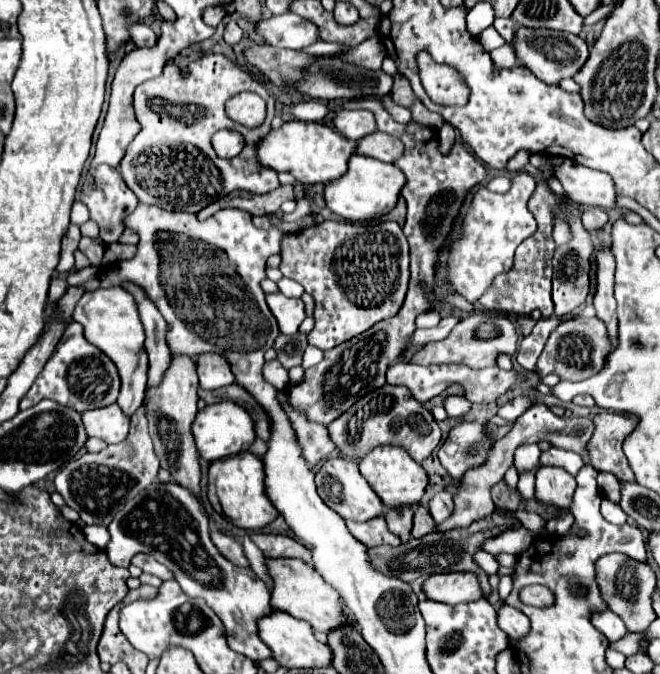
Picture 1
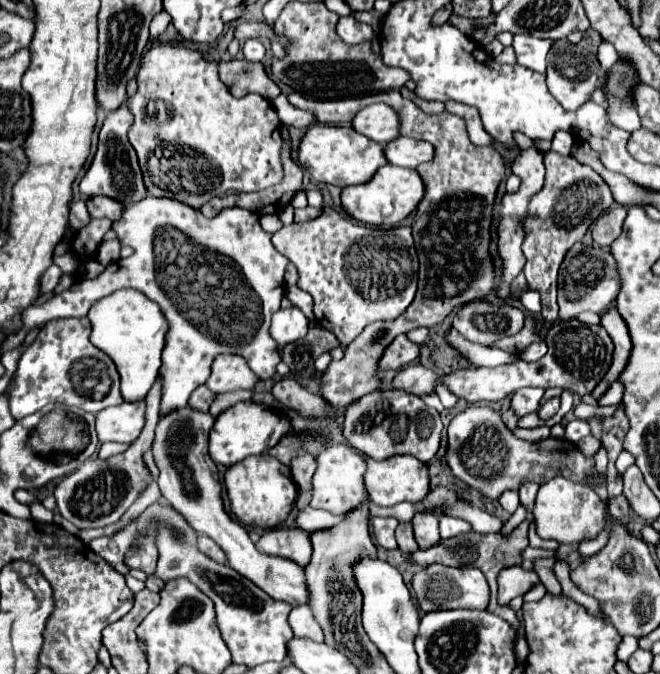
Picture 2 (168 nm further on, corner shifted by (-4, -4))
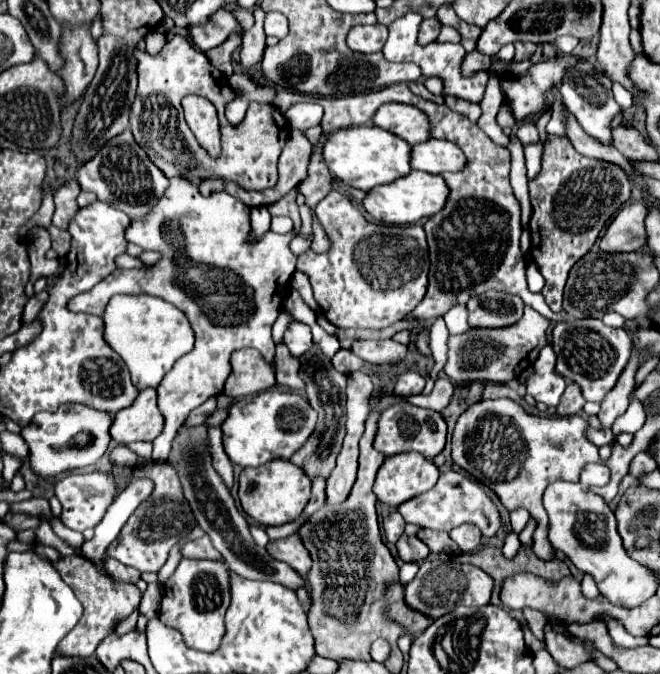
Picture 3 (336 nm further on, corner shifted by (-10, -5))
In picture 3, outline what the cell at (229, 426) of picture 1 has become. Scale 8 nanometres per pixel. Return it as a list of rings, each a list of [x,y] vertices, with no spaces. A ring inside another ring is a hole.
[[[264,391],[240,399],[232,405],[228,419],[222,423],[222,441],[228,459],[240,467],[258,467],[272,459],[290,459],[308,439],[316,423],[316,411],[298,393]]]

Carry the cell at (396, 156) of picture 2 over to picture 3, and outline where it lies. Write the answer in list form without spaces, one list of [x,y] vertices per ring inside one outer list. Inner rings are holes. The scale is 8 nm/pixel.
[[[428,139],[412,147],[412,169],[426,173],[460,171],[464,167],[464,153],[458,145],[440,139]]]

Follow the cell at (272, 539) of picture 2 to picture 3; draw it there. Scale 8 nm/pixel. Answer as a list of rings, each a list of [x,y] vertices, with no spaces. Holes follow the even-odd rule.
[[[296,533],[296,535],[290,535],[290,537],[284,537],[284,539],[268,541],[266,551],[268,551],[274,559],[288,563],[288,565],[290,565],[292,569],[296,569],[302,577],[308,575],[310,565],[312,565],[312,559],[310,559],[306,547],[302,545],[302,539],[300,539],[298,533]]]

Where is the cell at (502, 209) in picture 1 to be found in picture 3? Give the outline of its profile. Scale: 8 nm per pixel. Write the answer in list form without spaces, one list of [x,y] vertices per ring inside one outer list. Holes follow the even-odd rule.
[[[524,121],[518,125],[518,139],[522,145],[536,145],[538,143],[538,131],[534,127],[534,121]]]

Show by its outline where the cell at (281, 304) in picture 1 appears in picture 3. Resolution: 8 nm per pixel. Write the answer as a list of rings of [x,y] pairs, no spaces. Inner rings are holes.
[[[292,321],[292,327],[288,327],[288,331],[284,333],[284,345],[290,349],[294,357],[300,357],[302,353],[306,353],[312,347],[310,327],[300,321]]]

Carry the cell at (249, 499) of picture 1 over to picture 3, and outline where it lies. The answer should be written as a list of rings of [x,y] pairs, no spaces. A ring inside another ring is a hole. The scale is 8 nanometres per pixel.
[[[274,459],[272,463],[264,463],[260,467],[248,467],[240,473],[240,489],[238,497],[242,509],[260,525],[282,525],[294,521],[306,507],[310,499],[310,479],[300,471],[300,467],[292,465],[290,459]]]

